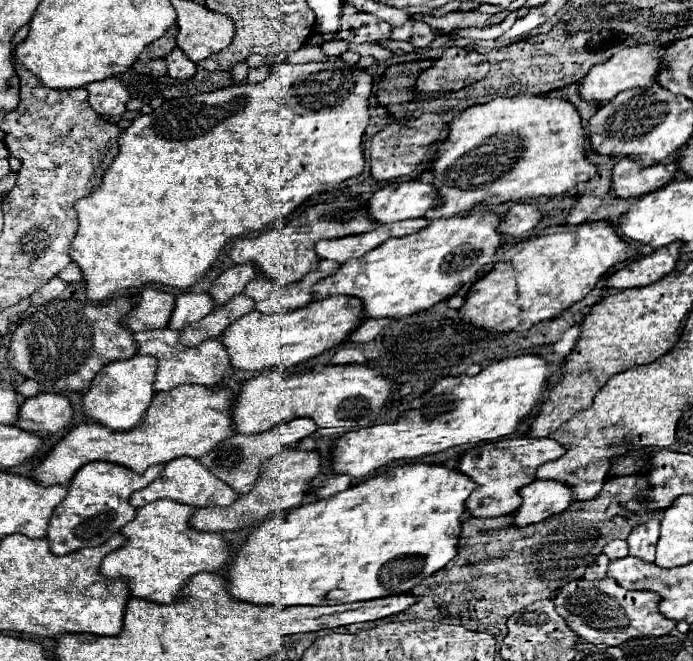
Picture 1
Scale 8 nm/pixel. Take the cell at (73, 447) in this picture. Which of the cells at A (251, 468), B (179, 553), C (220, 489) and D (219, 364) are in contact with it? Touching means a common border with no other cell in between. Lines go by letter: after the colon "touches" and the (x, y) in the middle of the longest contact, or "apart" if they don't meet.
A: touches (215, 445)
B: apart
C: touches (181, 457)
D: touches (187, 384)

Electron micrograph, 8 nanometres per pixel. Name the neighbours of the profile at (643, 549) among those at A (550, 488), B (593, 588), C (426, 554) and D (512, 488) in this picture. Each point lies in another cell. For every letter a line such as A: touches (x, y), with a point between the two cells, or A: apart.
A: apart
B: apart
C: apart
D: apart

